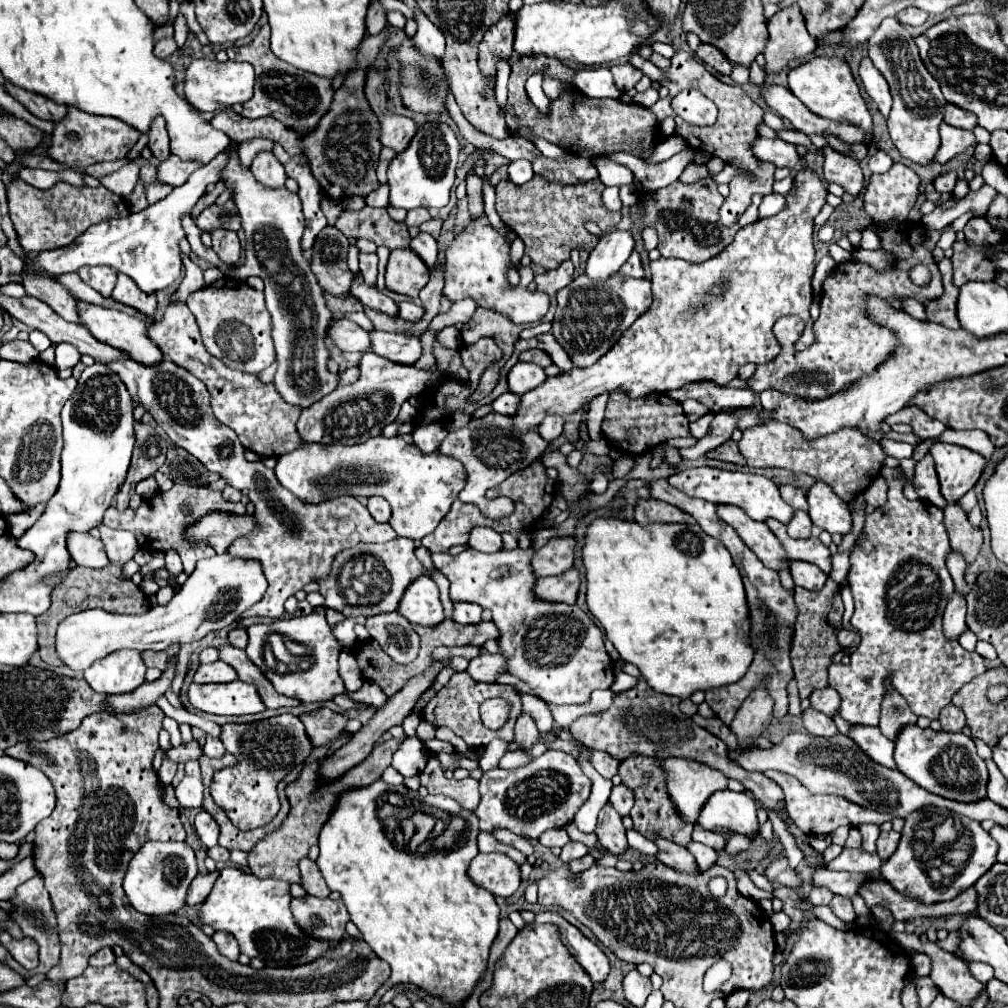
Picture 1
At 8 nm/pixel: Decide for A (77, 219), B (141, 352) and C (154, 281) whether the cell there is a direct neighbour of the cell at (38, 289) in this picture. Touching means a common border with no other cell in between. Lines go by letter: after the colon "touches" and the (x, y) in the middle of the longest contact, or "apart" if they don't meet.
A: apart
B: touches (76, 312)
C: touches (38, 274)

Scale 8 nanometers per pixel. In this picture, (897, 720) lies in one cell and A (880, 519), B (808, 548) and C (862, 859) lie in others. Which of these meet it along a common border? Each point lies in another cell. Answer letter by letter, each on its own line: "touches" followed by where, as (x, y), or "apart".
A: touches (898, 692)
B: apart
C: apart

